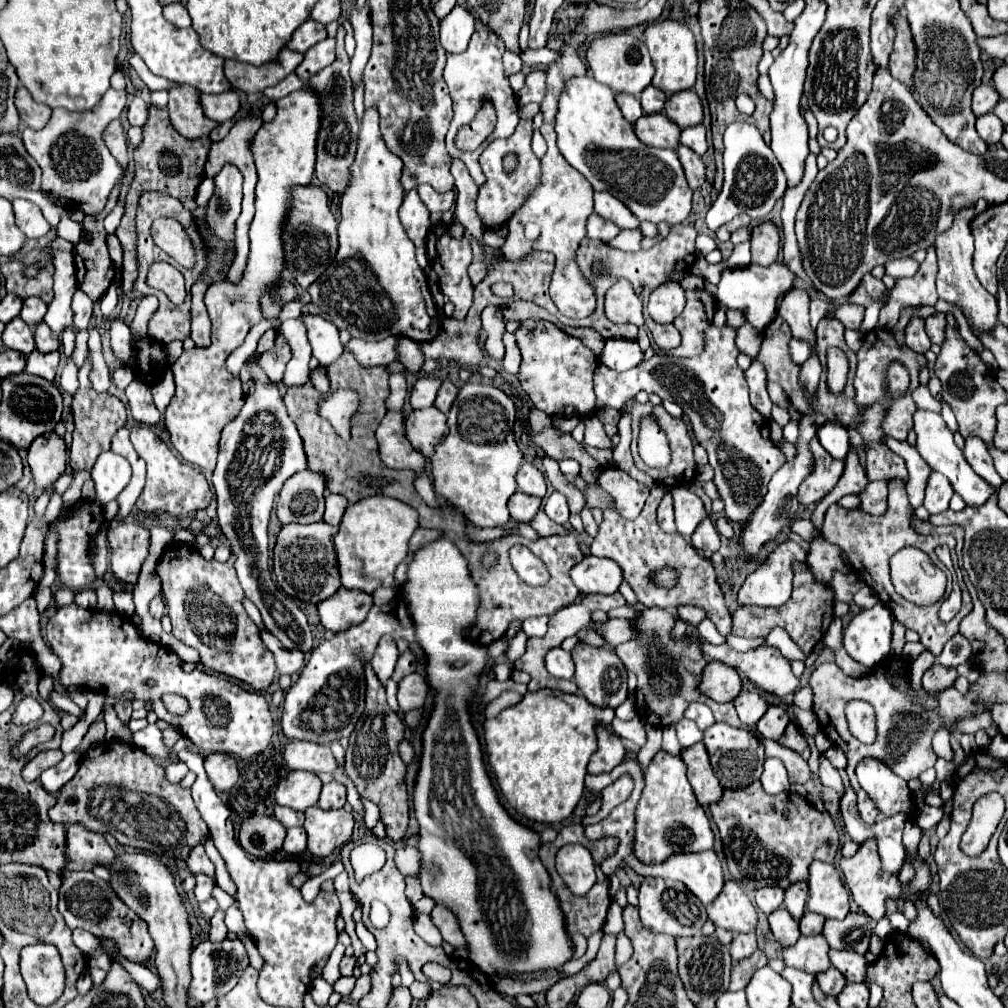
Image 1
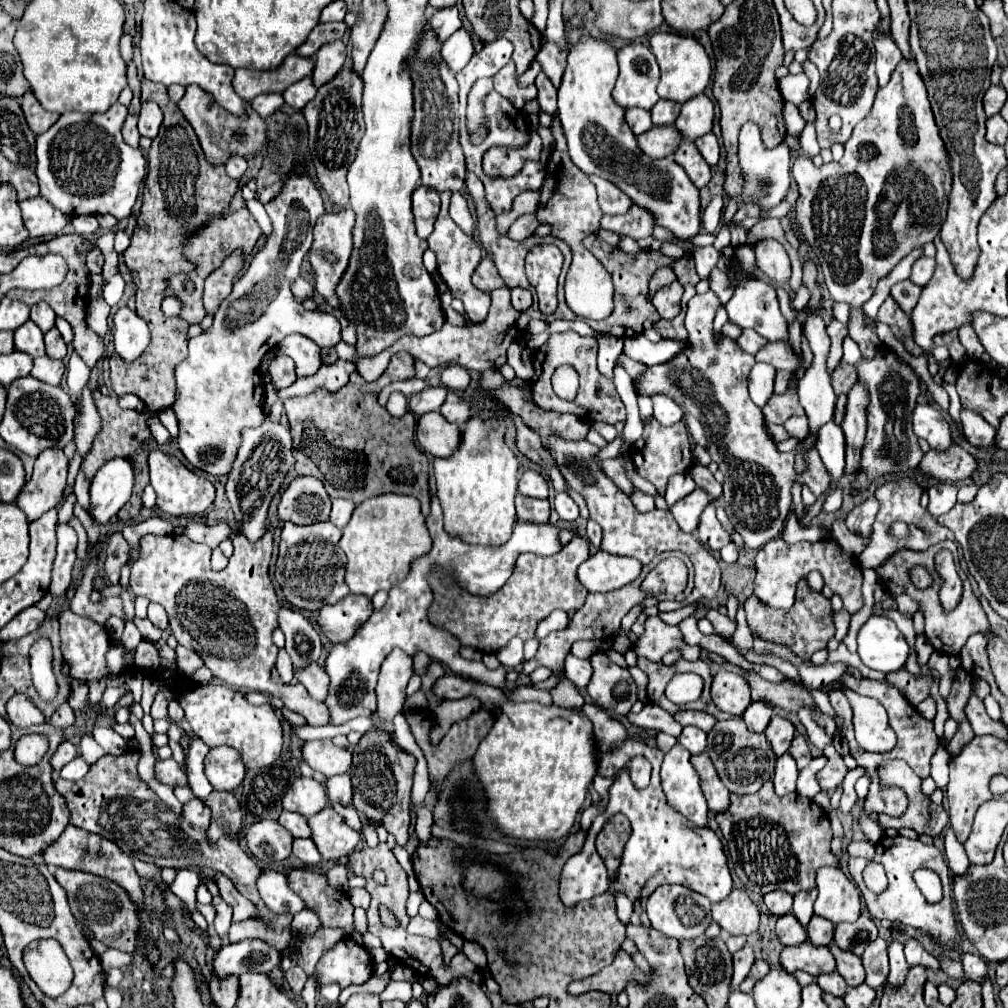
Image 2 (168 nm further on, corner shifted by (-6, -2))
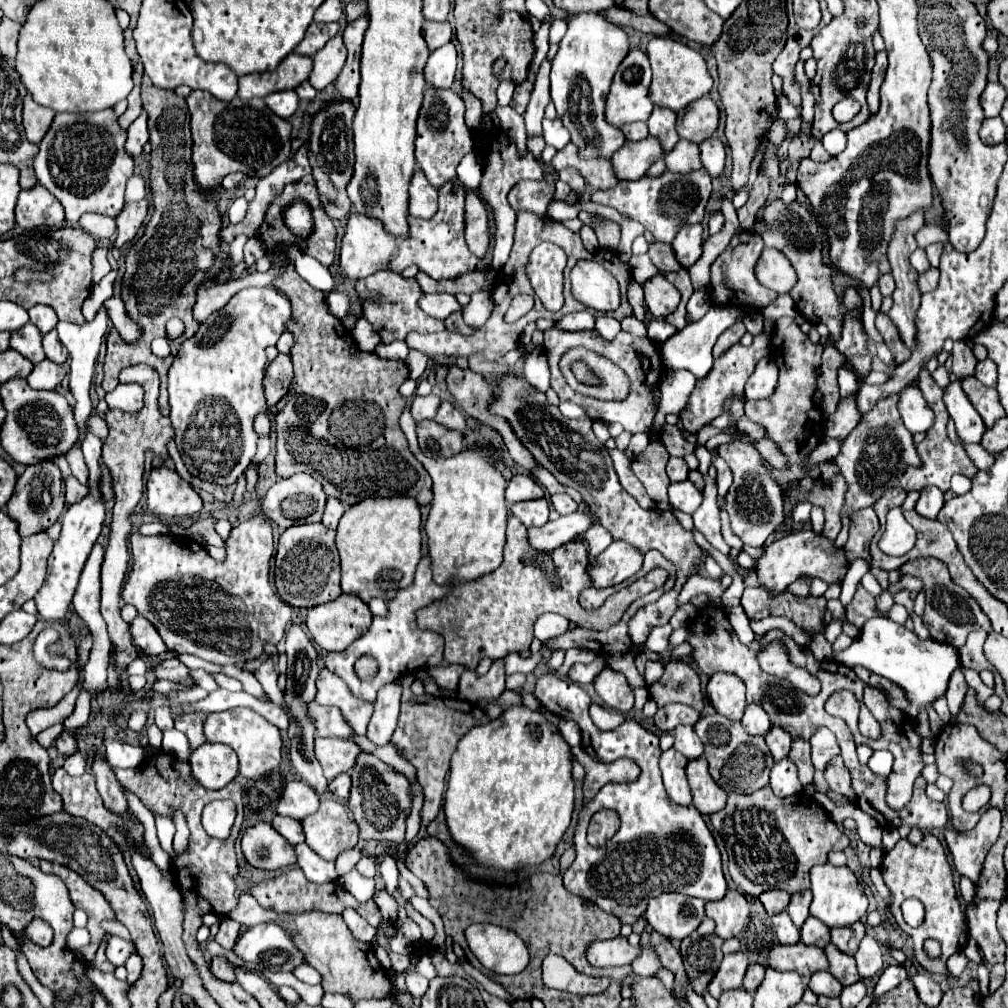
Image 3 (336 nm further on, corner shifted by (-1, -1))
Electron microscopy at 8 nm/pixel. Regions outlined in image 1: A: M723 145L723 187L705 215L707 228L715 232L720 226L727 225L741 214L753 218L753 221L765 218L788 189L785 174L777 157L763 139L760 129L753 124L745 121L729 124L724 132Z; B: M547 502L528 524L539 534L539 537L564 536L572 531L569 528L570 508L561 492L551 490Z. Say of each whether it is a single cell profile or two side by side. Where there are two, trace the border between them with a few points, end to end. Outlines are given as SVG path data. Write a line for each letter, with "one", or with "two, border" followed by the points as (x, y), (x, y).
A: one
B: two, border (543, 508), (544, 513), (550, 519), (568, 526)

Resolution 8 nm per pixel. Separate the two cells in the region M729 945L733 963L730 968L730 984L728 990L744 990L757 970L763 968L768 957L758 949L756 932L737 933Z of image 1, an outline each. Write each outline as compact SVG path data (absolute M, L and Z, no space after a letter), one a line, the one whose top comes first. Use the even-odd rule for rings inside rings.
M755 931L733 935L731 945L728 946L733 962L752 956L753 952L758 950L758 940Z
M755 950L752 956L732 963L730 968L730 984L728 990L744 990L757 970L763 968L768 962L768 957L761 951Z

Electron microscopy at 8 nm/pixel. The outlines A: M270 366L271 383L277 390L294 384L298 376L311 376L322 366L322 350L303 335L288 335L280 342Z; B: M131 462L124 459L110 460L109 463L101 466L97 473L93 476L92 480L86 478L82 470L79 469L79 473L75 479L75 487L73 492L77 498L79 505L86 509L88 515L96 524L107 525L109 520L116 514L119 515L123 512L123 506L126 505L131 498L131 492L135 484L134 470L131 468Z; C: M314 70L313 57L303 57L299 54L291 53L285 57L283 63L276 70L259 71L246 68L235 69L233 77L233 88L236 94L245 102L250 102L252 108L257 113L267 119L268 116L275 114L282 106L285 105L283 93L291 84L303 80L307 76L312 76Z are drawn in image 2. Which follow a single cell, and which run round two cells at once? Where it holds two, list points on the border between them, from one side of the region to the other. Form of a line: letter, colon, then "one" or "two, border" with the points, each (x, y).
A: two, border (277, 354), (285, 354), (293, 360), (297, 376)
B: two, border (90, 482), (89, 496), (87, 509)
C: two, border (281, 93), (260, 93), (249, 101)

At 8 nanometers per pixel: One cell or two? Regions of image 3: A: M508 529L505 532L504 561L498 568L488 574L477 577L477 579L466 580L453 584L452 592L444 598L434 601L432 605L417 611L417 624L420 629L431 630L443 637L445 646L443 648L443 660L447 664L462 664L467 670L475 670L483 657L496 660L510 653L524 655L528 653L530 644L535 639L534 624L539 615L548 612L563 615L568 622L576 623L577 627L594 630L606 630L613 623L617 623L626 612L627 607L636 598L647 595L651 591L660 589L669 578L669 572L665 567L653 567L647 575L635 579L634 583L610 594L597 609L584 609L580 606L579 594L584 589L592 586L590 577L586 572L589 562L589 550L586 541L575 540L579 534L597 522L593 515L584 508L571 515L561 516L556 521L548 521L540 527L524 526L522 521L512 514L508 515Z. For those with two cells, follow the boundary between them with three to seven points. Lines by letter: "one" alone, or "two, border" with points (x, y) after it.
A: two, border (527, 528), (527, 542), (539, 551), (550, 551), (570, 539), (574, 540)

